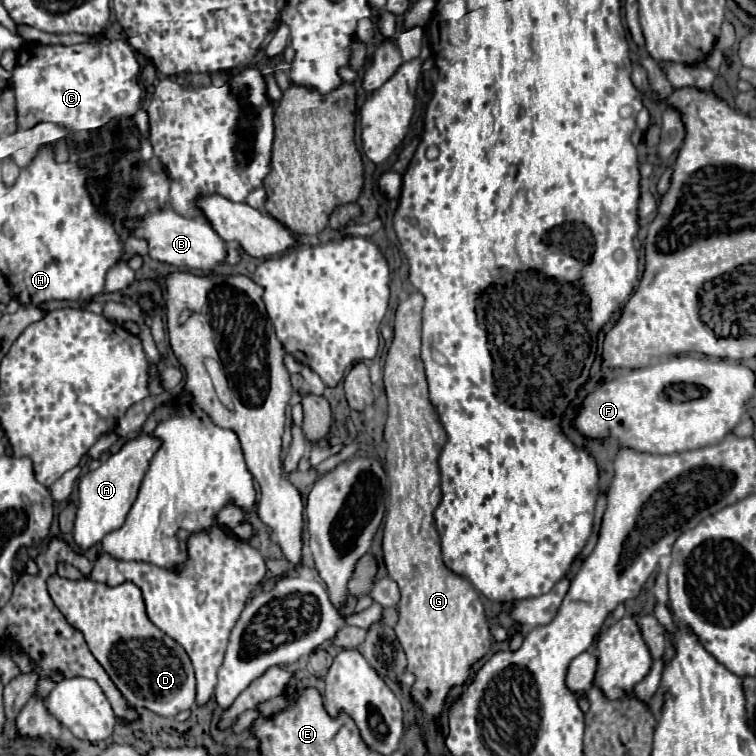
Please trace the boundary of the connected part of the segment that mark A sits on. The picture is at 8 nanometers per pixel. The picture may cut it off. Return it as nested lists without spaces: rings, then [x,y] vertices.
[[[140,433],[138,437],[128,439],[122,445],[122,449],[110,455],[110,459],[104,461],[98,469],[88,471],[82,477],[78,493],[78,513],[74,523],[74,541],[78,543],[80,549],[90,549],[92,545],[100,543],[106,533],[120,529],[124,525],[124,519],[138,495],[138,487],[148,469],[148,463],[160,445],[162,441],[156,439],[154,435]]]

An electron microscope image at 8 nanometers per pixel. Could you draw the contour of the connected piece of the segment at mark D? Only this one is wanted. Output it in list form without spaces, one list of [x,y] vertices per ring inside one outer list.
[[[52,575],[48,593],[66,621],[84,635],[92,655],[132,707],[146,707],[158,715],[174,717],[194,705],[196,679],[192,663],[184,647],[148,619],[142,591],[134,583],[124,581],[110,587],[92,579],[72,581]]]

